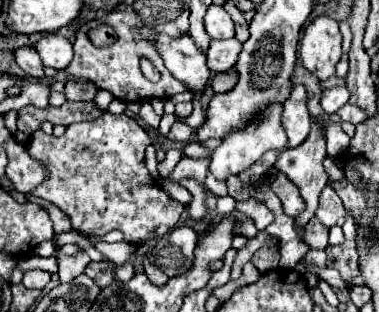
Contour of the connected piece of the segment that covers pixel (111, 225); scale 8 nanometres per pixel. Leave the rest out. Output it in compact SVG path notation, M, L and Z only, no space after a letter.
M105 111L95 121L73 123L61 137L45 135L39 129L31 135L27 151L45 165L47 177L31 195L59 207L81 235L105 235L117 229L133 247L163 237L177 225L185 205L151 183L145 167L147 145L151 145L151 137L125 113L111 115Z

